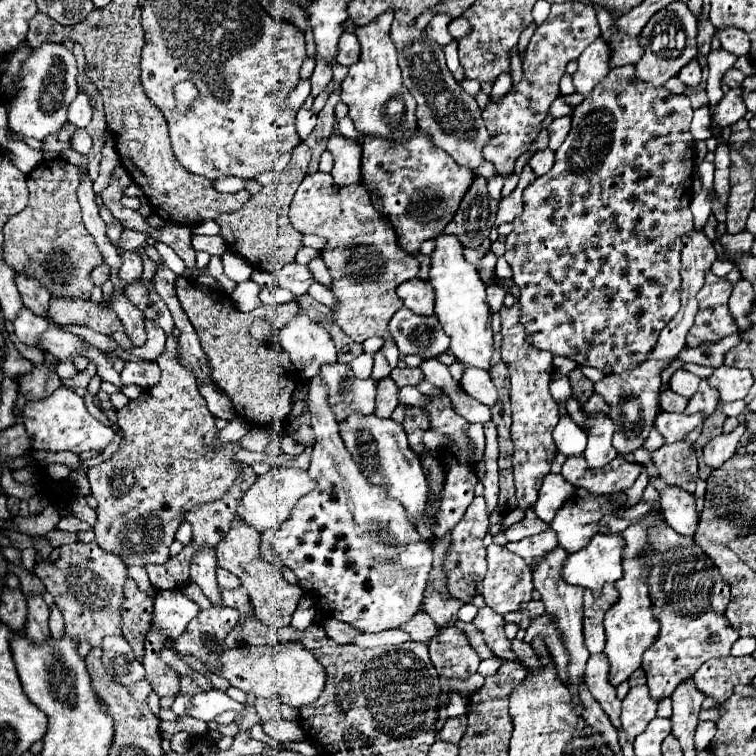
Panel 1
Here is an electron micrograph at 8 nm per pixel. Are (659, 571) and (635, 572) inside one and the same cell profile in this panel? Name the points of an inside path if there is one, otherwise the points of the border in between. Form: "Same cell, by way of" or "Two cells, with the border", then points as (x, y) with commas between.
Two cells, with the border (644, 652), (653, 643), (656, 643), (660, 631), (659, 622), (652, 614), (652, 603), (646, 582), (649, 564), (653, 558), (652, 552), (649, 551)

